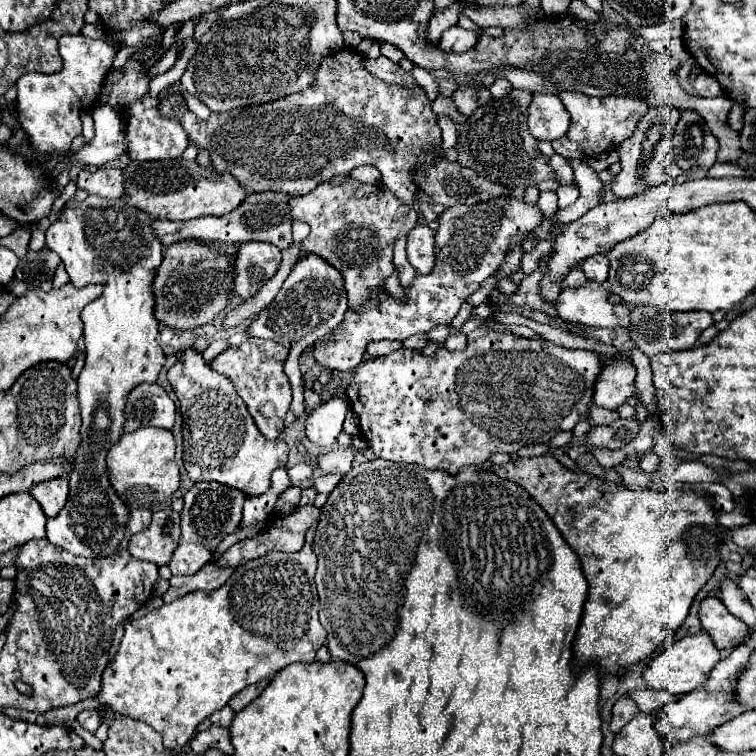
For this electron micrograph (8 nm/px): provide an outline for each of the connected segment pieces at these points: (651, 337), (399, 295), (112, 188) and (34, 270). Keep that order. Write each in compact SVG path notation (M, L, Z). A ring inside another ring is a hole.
M632 309L632 329L630 337L636 343L636 347L646 353L648 357L654 357L662 351L684 351L692 349L696 341L700 339L700 333L714 323L710 313L674 313L668 317L660 317L656 309Z
M394 271L388 279L386 279L386 291L394 297L394 299L404 299L404 289L400 287L400 281L398 281L398 271Z
M114 167L98 169L96 173L82 171L78 175L78 187L86 189L90 195L122 199L124 197L124 173L122 169L114 169Z
M28 251L26 257L18 263L14 277L18 281L28 283L28 287L38 289L42 279L52 279L56 267L60 265L60 257L54 251Z

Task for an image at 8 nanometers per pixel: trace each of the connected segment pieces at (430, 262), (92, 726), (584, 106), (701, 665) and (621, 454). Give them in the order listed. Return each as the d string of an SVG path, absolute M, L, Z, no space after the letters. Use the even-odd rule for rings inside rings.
M418 225L408 235L408 261L418 273L434 269L434 233L426 225Z
M82 711L80 715L78 715L78 723L84 727L84 729L88 729L90 733L94 733L98 727L100 727L100 721L102 717L100 717L100 713L98 711Z
M564 91L558 93L562 103L572 115L572 125L568 133L556 141L552 141L556 151L562 151L564 157L582 157L590 159L604 151L616 149L624 139L628 139L637 127L638 117L648 111L646 101L634 97L622 97L622 95L606 95L606 97L588 97L584 93L576 91Z
M700 631L694 635L686 635L684 639L676 641L666 651L662 651L644 671L644 681L648 683L650 689L664 689L670 695L686 695L694 689L700 689L708 681L710 671L718 661L720 661L720 651L714 647L708 633Z
M622 447L622 449L618 449L618 451L608 451L608 449L592 449L592 453L594 453L594 457L598 459L598 463L600 463L602 467L606 467L606 469L612 469L612 467L616 467L616 465L624 463L624 457L628 455L628 453L624 451L624 447Z

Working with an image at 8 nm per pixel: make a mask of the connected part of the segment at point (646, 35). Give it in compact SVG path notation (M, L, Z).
M681 19L665 21L664 23L641 27L638 34L647 41L683 38L684 26Z

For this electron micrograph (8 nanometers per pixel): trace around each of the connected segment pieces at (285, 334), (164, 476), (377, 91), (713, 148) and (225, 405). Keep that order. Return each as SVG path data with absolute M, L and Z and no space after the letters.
M308 253L304 259L300 259L294 269L290 271L288 279L284 281L280 293L274 297L274 301L260 311L260 317L256 321L252 321L246 331L252 337L262 337L262 339L272 339L278 341L280 345L284 345L290 355L286 359L286 375L288 381L292 385L292 393L294 393L294 401L290 405L290 409L296 413L296 417L300 417L304 413L304 385L302 385L302 373L298 367L298 359L300 355L314 345L314 341L318 341L320 337L332 333L336 329L336 325L340 325L340 321L344 319L344 313L348 309L348 297L346 297L346 287L344 287L344 279L338 273L338 269L334 269L326 259Z
M136 429L124 433L106 455L110 485L128 509L150 509L154 501L166 501L180 485L180 471L174 465L174 435L164 429Z
M342 49L336 55L326 57L318 69L316 87L312 85L300 95L288 95L284 99L248 109L212 113L206 121L188 111L182 97L170 97L168 105L164 105L164 113L168 113L168 117L182 119L190 141L200 149L210 151L212 165L218 173L228 169L228 173L232 173L240 185L246 187L246 191L286 191L290 195L304 195L322 181L328 181L334 175L348 175L360 165L374 165L382 173L382 185L388 187L400 201L414 205L416 187L412 185L412 165L416 165L416 157L426 157L424 149L432 149L432 145L438 145L442 137L432 105L422 87L400 87L364 73L364 69L360 69L358 53L350 49Z
M684 111L680 117L680 123L674 133L674 163L686 173L692 169L702 169L708 171L716 163L716 153L718 153L718 139L712 135L708 129L706 121L696 113L696 111Z
M168 373L168 381L180 401L184 419L182 459L188 477L196 483L216 481L248 497L266 493L272 471L284 467L288 461L288 445L282 439L268 441L262 437L228 377L220 373Z

